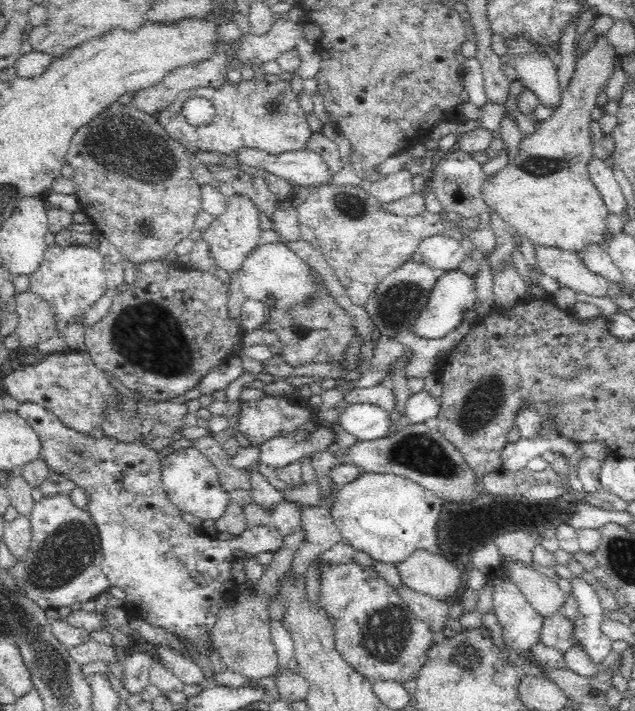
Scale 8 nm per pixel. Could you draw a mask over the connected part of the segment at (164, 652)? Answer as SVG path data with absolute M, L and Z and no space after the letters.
M167 645L156 646L156 656L160 658L159 662L178 676L185 685L201 684L205 687L207 681L204 672L190 657Z

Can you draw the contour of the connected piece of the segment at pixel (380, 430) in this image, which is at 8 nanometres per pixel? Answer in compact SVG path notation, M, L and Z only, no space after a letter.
M368 403L349 404L339 415L339 424L358 440L380 440L389 432L390 413L381 406Z

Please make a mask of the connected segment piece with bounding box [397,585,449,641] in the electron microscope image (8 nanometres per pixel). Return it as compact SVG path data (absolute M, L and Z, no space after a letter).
M400 586L397 589L398 597L410 608L416 616L426 621L432 632L439 633L441 637L435 637L435 641L442 638L442 628L446 626L449 617L449 603L434 599L432 596L420 594L408 586Z

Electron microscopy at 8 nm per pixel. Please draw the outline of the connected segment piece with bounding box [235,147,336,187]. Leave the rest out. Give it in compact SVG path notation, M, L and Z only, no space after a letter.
M244 147L235 152L235 157L241 164L254 166L261 172L272 172L299 187L326 185L336 173L328 169L319 153L309 149L274 155L260 149Z

